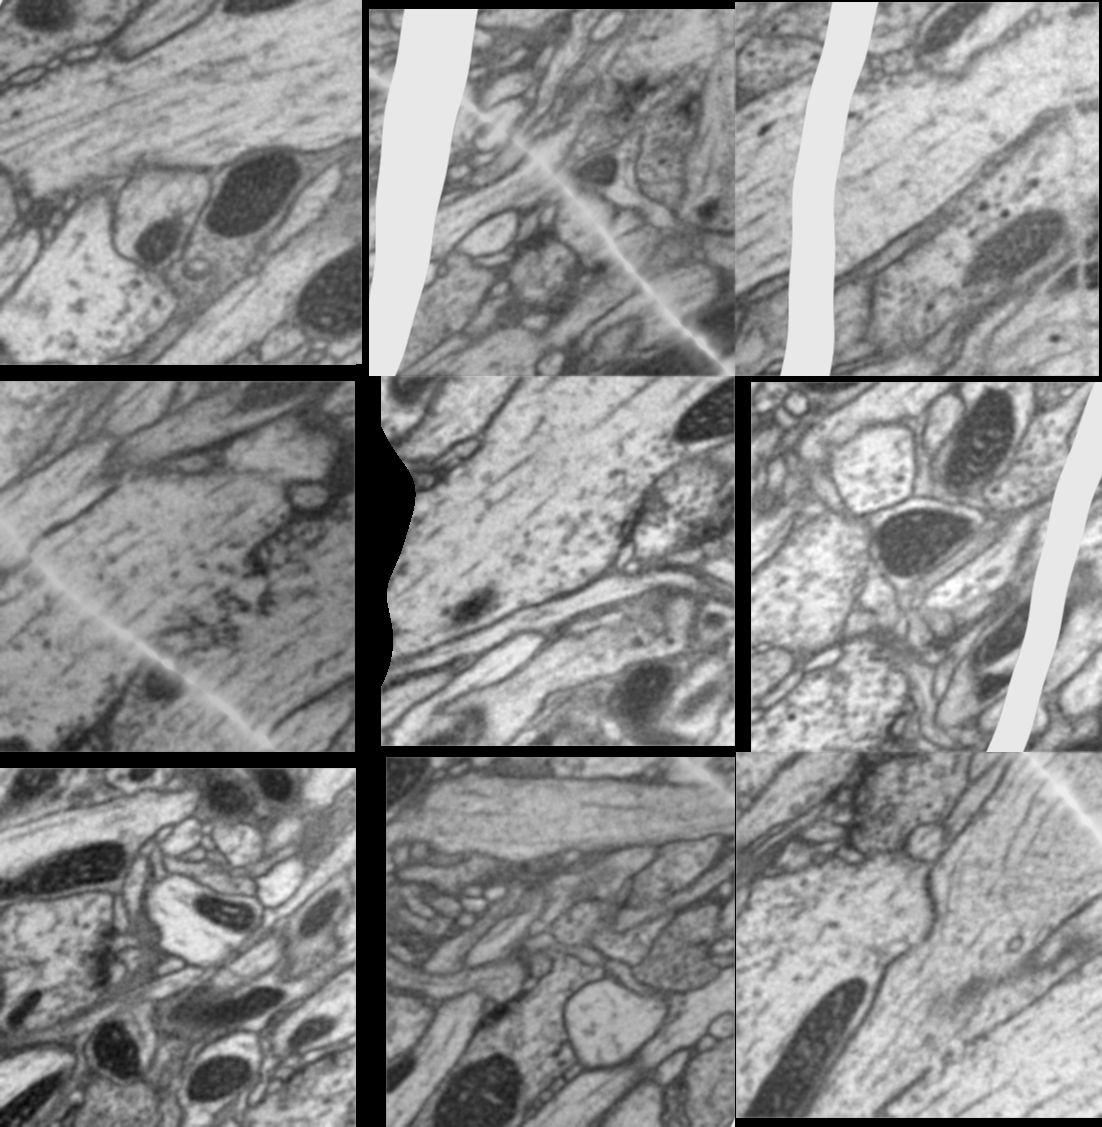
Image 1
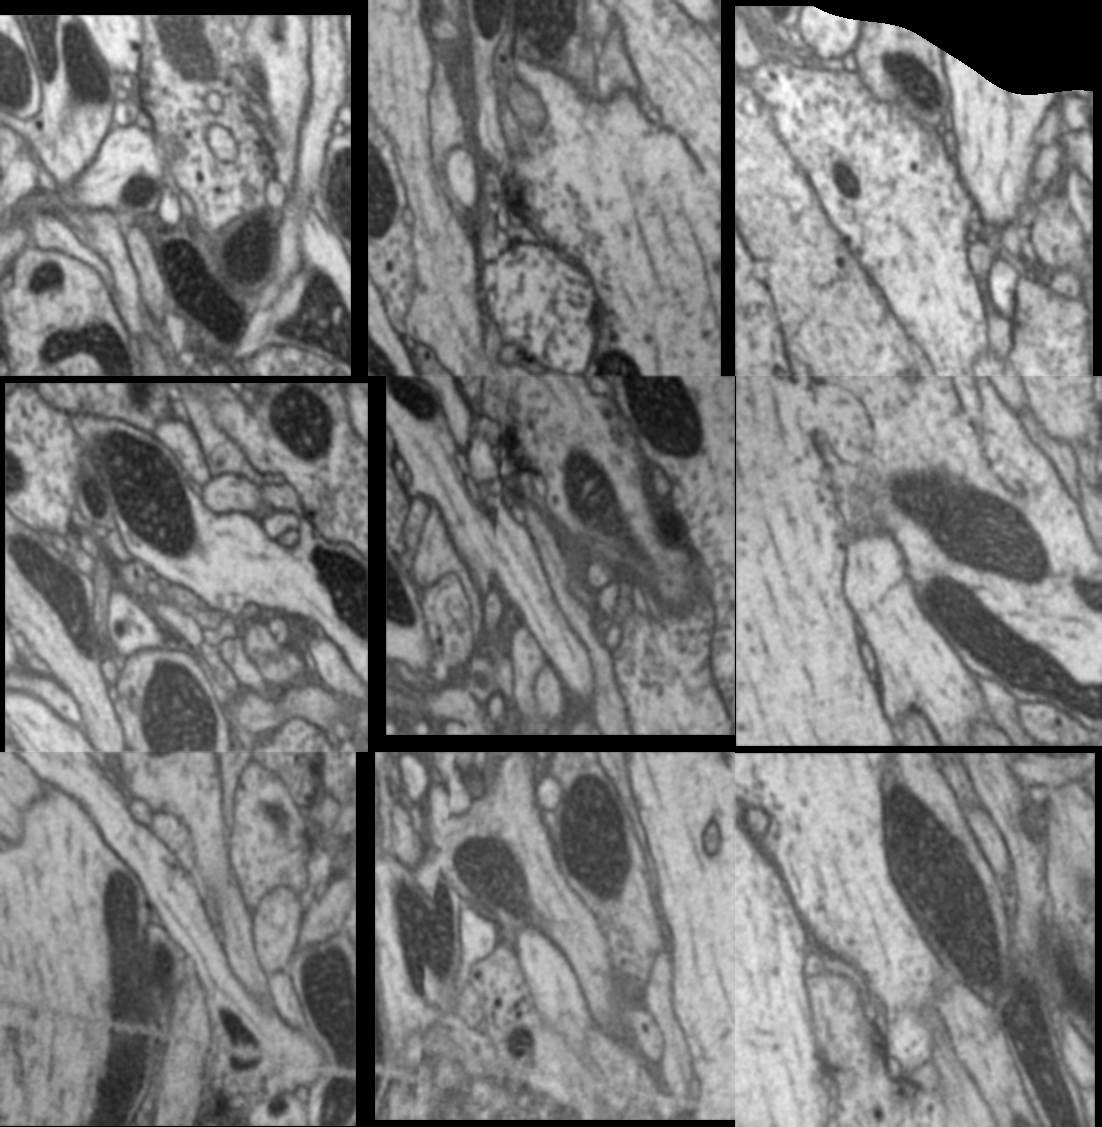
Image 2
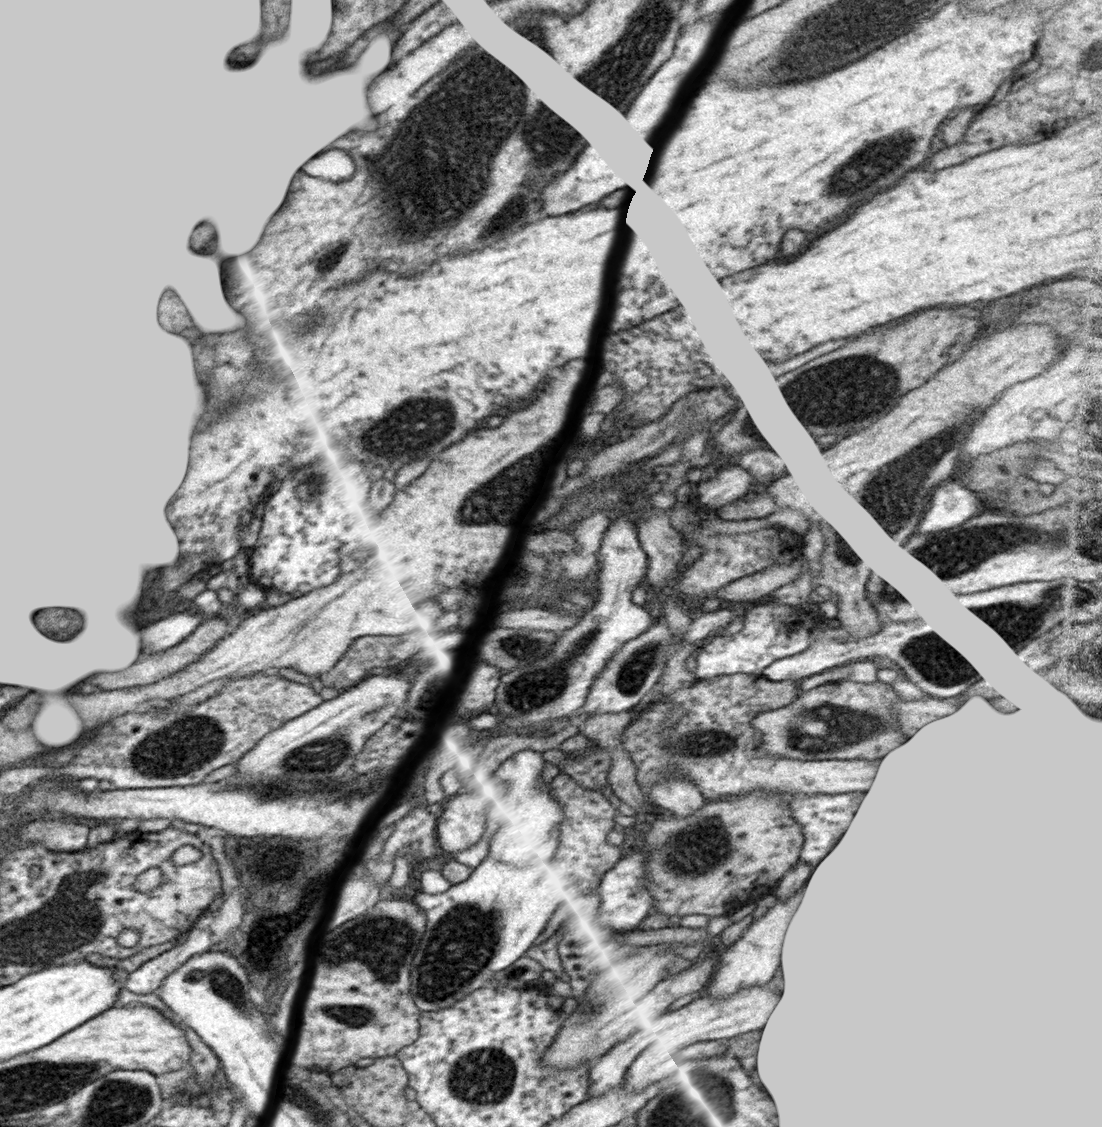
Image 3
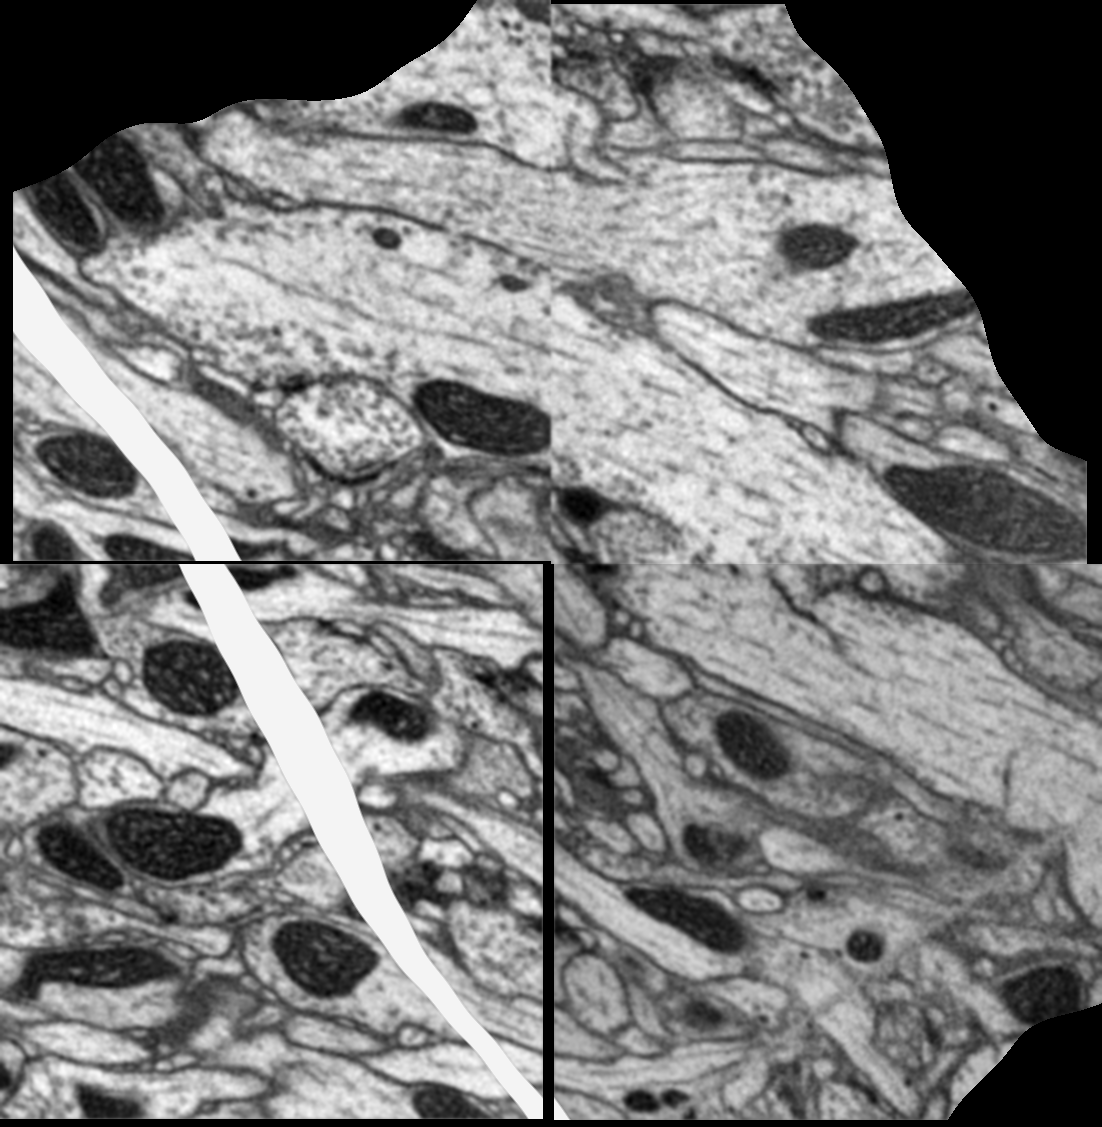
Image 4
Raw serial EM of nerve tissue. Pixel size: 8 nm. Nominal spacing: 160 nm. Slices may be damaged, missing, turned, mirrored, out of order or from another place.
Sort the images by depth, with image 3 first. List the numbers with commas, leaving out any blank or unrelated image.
3, 2, 4, 1

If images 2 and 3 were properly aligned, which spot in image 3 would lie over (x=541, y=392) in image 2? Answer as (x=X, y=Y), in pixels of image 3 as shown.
(x=418, y=557)

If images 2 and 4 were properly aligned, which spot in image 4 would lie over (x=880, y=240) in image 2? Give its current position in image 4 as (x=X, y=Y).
(x=518, y=128)

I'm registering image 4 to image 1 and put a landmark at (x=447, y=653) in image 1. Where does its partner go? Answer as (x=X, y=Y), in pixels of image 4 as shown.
(x=94, y=299)

